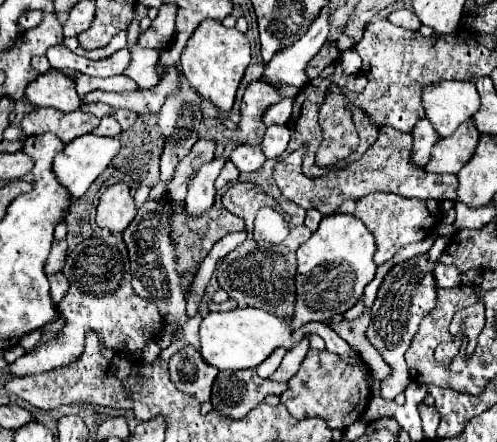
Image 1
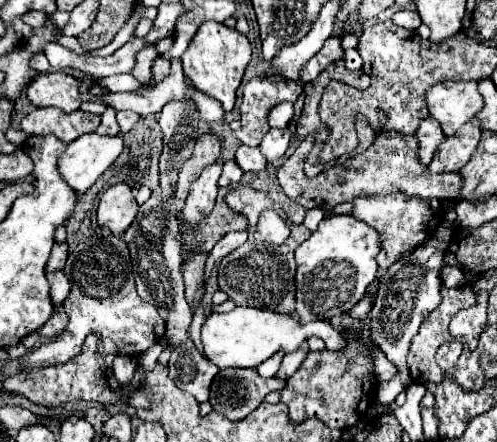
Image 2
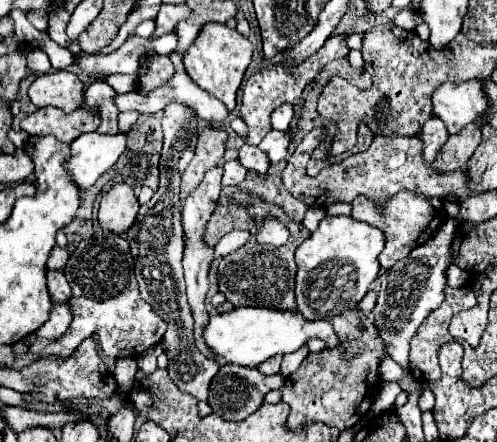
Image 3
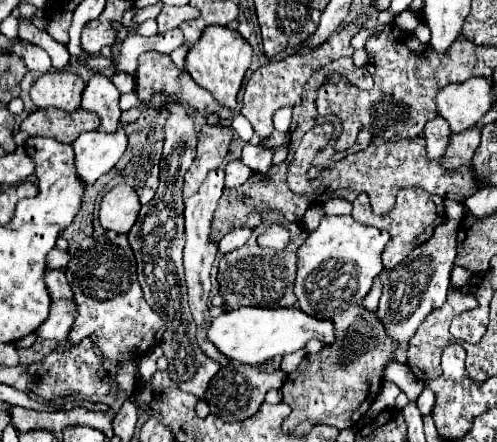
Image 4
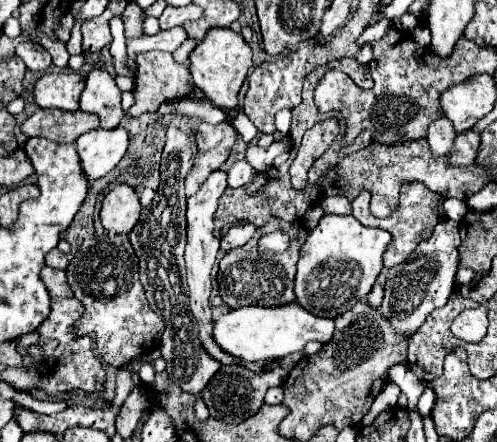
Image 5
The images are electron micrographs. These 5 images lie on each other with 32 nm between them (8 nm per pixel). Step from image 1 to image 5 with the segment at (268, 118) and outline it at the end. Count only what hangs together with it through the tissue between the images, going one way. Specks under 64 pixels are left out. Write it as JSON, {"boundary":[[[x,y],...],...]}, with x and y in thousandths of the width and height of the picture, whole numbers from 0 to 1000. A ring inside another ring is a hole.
{"boundary":[[[571,249],[571,253],[555,258],[555,294],[559,294],[563,303],[579,308],[579,299],[584,299],[584,271],[588,271],[584,249]]]}

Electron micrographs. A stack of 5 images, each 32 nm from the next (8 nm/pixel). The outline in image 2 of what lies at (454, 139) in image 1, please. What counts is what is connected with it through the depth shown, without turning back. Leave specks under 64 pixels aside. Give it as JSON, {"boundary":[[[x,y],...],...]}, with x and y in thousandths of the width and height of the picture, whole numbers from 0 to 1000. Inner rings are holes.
{"boundary":[[[946,271],[942,281],[934,281],[934,290],[926,290],[926,299],[901,308],[893,326],[885,326],[885,339],[877,339],[877,353],[861,380],[869,389],[922,389],[954,348],[962,321],[966,276]]]}

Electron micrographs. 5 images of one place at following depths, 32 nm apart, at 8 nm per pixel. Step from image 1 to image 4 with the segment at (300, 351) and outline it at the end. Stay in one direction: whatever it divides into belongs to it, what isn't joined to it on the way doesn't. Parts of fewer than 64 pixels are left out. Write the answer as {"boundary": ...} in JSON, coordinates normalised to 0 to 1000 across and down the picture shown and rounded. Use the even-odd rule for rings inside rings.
{"boundary":[[[612,792],[592,796],[588,805],[571,805],[571,810],[567,810],[567,828],[563,828],[563,833],[567,833],[571,842],[579,842],[579,846],[584,846],[584,842],[592,842],[592,837],[600,833],[600,824],[604,824],[604,814],[608,814],[612,805],[616,805],[616,796],[612,796]]]}

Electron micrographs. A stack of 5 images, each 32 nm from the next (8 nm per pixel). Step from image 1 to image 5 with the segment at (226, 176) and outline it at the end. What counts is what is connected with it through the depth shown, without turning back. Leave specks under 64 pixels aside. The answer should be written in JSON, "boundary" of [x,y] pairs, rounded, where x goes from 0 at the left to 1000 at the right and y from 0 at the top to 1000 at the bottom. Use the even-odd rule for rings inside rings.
{"boundary":[[[471,367],[471,376],[459,385],[459,421],[481,425],[511,412],[519,389],[499,367]]]}

